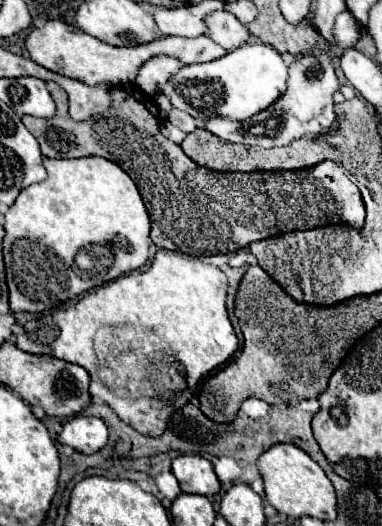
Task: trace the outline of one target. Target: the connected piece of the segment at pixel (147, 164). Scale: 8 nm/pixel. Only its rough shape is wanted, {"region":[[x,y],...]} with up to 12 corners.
{"region":[[153,99],[23,117],[45,157],[105,157],[137,185],[157,247],[231,253],[361,227],[343,167],[219,173],[159,131]]}

